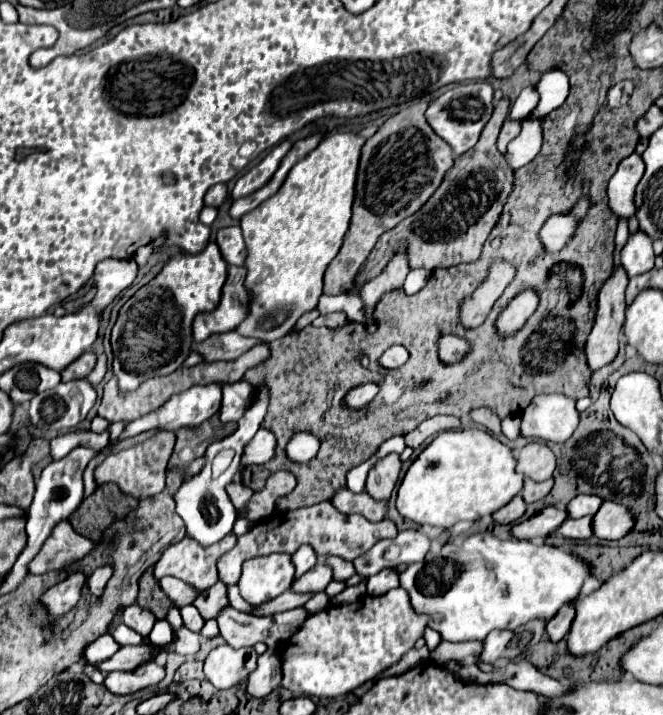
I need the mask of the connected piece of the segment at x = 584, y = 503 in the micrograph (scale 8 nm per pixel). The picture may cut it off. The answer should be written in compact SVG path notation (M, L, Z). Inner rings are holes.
M579 494L567 504L567 512L569 512L571 518L581 518L581 516L587 516L587 514L593 516L593 512L597 512L601 502L603 502L603 498L599 498L599 496Z

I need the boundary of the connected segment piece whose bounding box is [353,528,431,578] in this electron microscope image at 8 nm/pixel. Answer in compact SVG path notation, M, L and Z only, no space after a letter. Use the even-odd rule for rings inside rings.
M409 528L409 530L399 532L391 540L377 542L371 550L367 550L363 556L353 560L353 564L355 564L355 570L359 576L369 578L383 568L421 562L425 558L425 554L429 552L429 544L431 542L425 534Z

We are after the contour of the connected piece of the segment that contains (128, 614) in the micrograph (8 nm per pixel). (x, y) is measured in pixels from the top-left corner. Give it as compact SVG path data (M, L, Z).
M131 604L123 612L123 622L141 636L149 636L155 620L157 618L153 616L153 612L149 612L149 608L141 608L139 604Z

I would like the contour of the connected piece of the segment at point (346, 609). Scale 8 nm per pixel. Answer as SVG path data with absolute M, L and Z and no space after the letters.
M399 586L389 590L381 596L363 596L361 600L353 604L343 606L331 606L317 614L311 614L299 632L295 632L283 646L281 646L281 658L283 658L283 680L281 686L295 694L305 696L317 696L317 698L335 698L345 696L359 688L361 684L375 680L377 674L387 670L391 664L397 664L419 638L423 638L423 632L427 628L429 616L419 614L411 602L409 594Z

